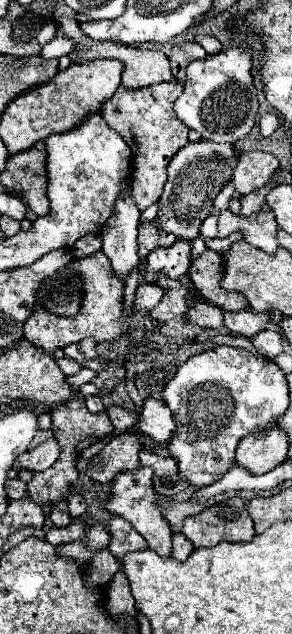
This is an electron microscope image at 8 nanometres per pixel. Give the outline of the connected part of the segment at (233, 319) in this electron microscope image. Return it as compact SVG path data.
M251 309L239 311L239 313L225 311L223 315L225 315L225 327L231 333L243 335L247 339L255 337L259 331L265 331L269 323L269 313L253 313Z

